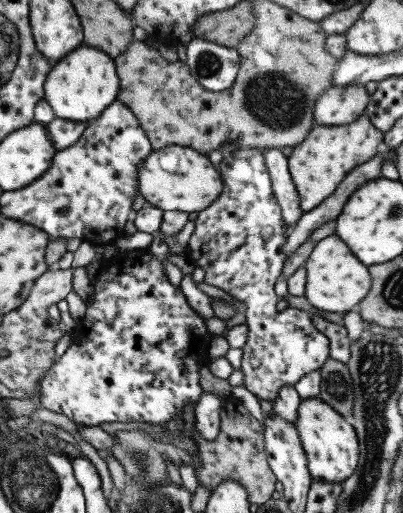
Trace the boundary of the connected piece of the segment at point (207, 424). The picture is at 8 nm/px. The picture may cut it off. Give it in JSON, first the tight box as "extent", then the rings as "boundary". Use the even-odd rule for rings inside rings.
{"extent":[194,391,229,441],"boundary":[[[201,391],[197,402],[194,404],[194,428],[200,433],[202,439],[211,441],[219,434],[219,416],[222,404],[229,395],[222,398],[212,393]]]}

